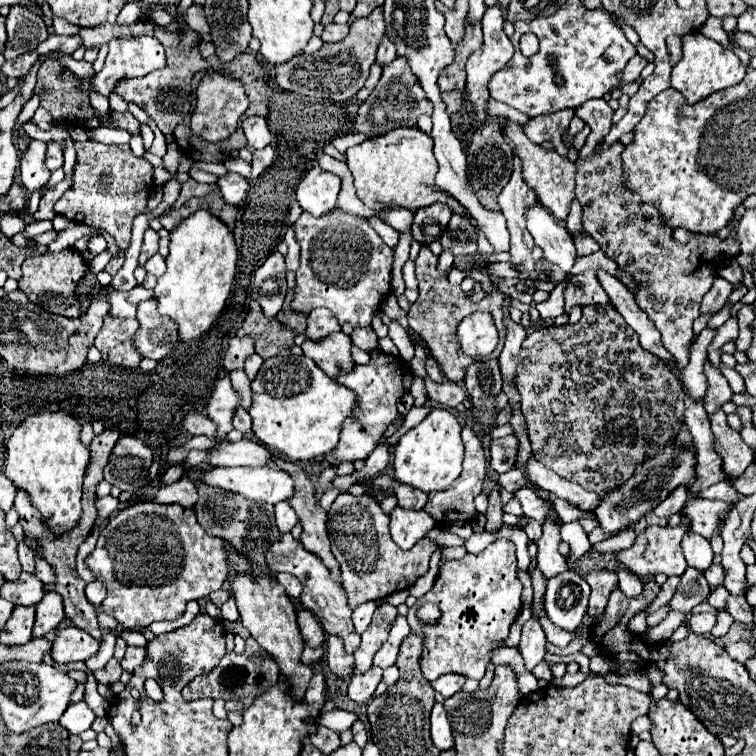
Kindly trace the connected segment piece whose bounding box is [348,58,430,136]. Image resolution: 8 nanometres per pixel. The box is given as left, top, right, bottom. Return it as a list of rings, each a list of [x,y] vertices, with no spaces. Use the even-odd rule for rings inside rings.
[[[396,58],[386,68],[382,68],[380,82],[366,98],[366,102],[360,104],[354,120],[350,122],[348,134],[362,132],[366,136],[374,136],[400,126],[416,126],[416,120],[420,114],[430,114],[430,102],[426,100],[418,80],[414,80],[414,74],[410,72],[410,68],[406,68],[406,60]]]

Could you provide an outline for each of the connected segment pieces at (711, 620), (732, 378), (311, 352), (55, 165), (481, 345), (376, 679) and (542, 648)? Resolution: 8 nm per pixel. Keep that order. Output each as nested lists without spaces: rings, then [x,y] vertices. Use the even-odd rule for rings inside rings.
[[[708,612],[708,614],[690,614],[688,618],[688,626],[694,634],[702,634],[702,636],[708,636],[710,630],[714,628],[716,624],[716,614]]]
[[[722,366],[722,374],[726,376],[730,388],[732,388],[736,394],[744,394],[744,392],[746,392],[746,384],[744,384],[742,376],[740,376],[734,368],[726,368],[726,366]]]
[[[334,332],[328,336],[328,340],[320,340],[320,342],[306,340],[302,344],[304,356],[312,358],[330,378],[354,370],[356,362],[352,358],[350,348],[352,348],[352,340],[344,332]]]
[[[48,144],[44,166],[46,166],[50,172],[54,172],[54,170],[58,170],[58,168],[62,166],[62,162],[64,162],[64,158],[62,158],[60,146],[58,146],[58,144]]]
[[[474,312],[465,317],[458,326],[456,338],[462,352],[472,358],[488,356],[498,344],[498,332],[488,312]]]
[[[372,666],[364,674],[354,674],[350,678],[350,684],[348,684],[348,696],[350,696],[350,700],[354,700],[358,704],[370,702],[376,686],[380,682],[382,682],[382,668],[376,668],[376,666]]]
[[[532,616],[522,626],[522,640],[520,640],[520,654],[526,662],[526,670],[532,670],[546,654],[546,634],[542,624],[536,616]]]

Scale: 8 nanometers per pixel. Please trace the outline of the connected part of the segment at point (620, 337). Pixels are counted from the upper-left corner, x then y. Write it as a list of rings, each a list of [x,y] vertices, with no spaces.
[[[596,304],[584,306],[582,318],[576,324],[534,328],[526,336],[526,340],[522,342],[520,364],[518,364],[518,374],[516,374],[516,388],[518,388],[520,398],[522,398],[522,412],[526,416],[528,434],[530,434],[530,442],[534,448],[534,458],[538,462],[542,462],[544,466],[548,466],[550,470],[554,470],[556,474],[560,474],[562,478],[576,482],[584,490],[592,490],[598,494],[606,494],[606,492],[612,492],[614,488],[620,488],[624,484],[624,480],[634,476],[636,468],[640,468],[648,458],[660,454],[664,450],[664,446],[672,438],[678,436],[680,426],[684,424],[684,388],[682,388],[680,380],[668,370],[668,366],[664,366],[664,362],[660,358],[646,352],[638,344],[638,334],[622,320],[622,316],[618,316],[618,310],[612,304],[608,304],[608,306],[596,306]]]

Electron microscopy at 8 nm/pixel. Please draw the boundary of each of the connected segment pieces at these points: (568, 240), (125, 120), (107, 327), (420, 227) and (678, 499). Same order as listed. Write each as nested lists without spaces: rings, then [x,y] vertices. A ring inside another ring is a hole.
[[[540,204],[528,210],[526,226],[536,242],[544,250],[544,256],[554,262],[566,276],[570,276],[572,266],[578,260],[572,234],[566,230],[566,224],[556,220]]]
[[[110,110],[110,126],[118,126],[128,130],[132,136],[140,132],[140,122],[130,112],[114,112]]]
[[[136,318],[104,320],[104,326],[100,328],[94,344],[106,362],[124,368],[138,368],[142,354],[134,346],[136,330],[138,330]]]
[[[432,204],[432,206],[416,210],[414,224],[412,224],[412,236],[420,244],[432,242],[432,240],[424,240],[424,238],[440,236],[440,232],[444,232],[450,216],[452,216],[452,210],[446,204]]]
[[[678,486],[674,492],[670,492],[670,496],[666,500],[662,500],[662,504],[658,504],[658,508],[654,508],[654,514],[660,518],[668,518],[682,510],[686,498],[688,498],[686,486]]]

